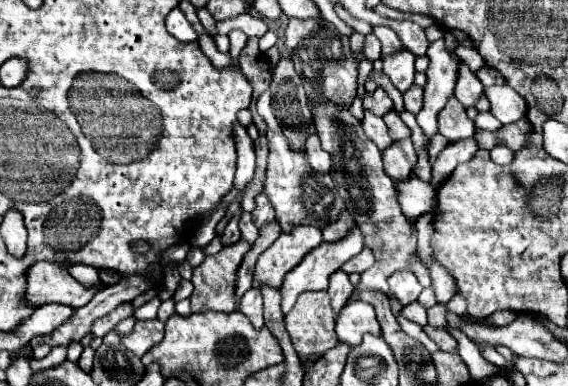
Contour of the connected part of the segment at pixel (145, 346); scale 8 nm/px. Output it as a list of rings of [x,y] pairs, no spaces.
[[[151,319],[151,321],[137,321],[133,333],[123,337],[121,343],[131,353],[143,357],[153,345],[161,343],[163,337],[165,337],[165,325],[159,319]]]

